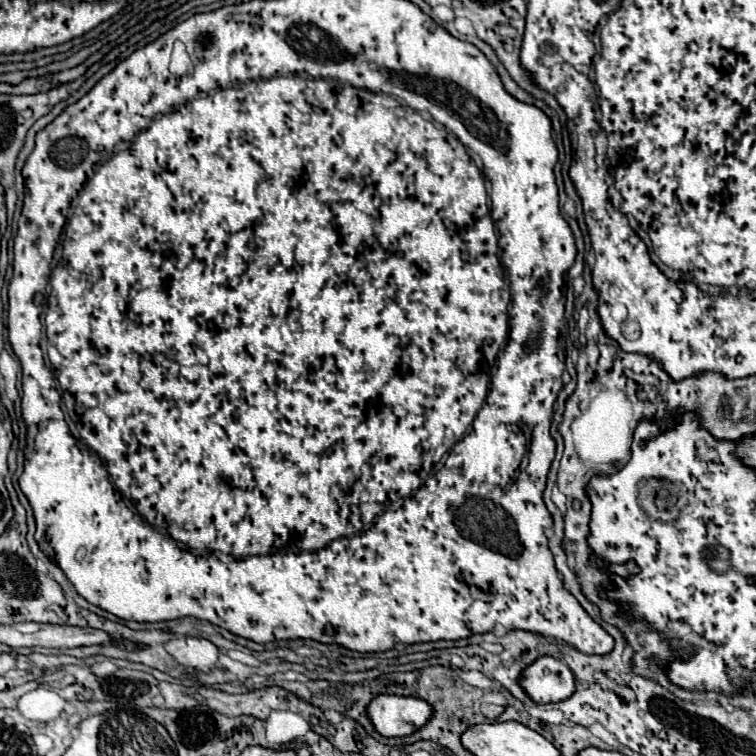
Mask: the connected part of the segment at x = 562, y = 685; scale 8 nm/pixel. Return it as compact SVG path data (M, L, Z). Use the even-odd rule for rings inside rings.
M540 657L524 669L520 685L536 703L558 703L574 695L576 681L570 667L554 657Z

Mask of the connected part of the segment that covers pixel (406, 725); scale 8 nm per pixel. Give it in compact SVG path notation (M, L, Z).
M380 695L368 705L368 717L384 737L406 737L432 717L432 705L416 697Z

